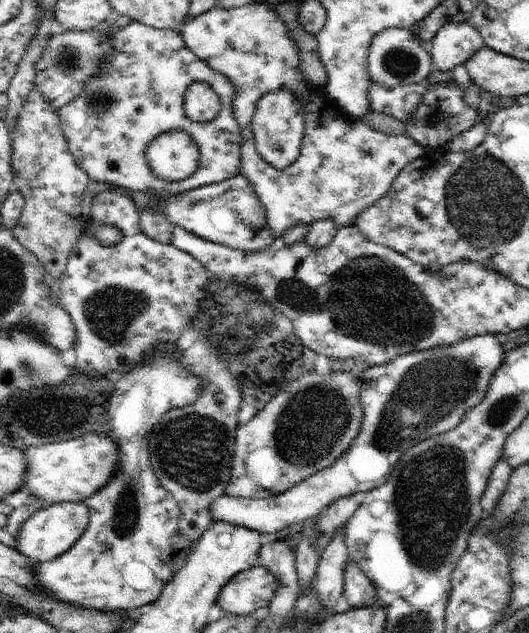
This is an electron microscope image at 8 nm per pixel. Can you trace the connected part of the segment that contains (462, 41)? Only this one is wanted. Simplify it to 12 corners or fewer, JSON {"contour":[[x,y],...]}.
{"contour":[[468,22],[431,41],[433,69],[452,71],[484,47]]}

